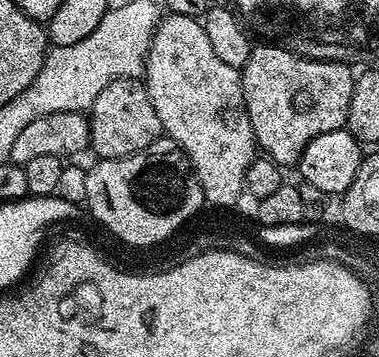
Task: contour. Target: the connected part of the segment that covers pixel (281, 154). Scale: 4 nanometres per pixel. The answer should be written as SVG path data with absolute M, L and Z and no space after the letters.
M277 46L274 50L256 50L251 53L247 65L240 68L245 111L250 117L256 146L268 158L282 165L296 164L313 138L339 130L348 124L351 89L355 78L354 72L349 72L349 67L345 63L324 63L321 59L304 59L291 50L284 46Z

